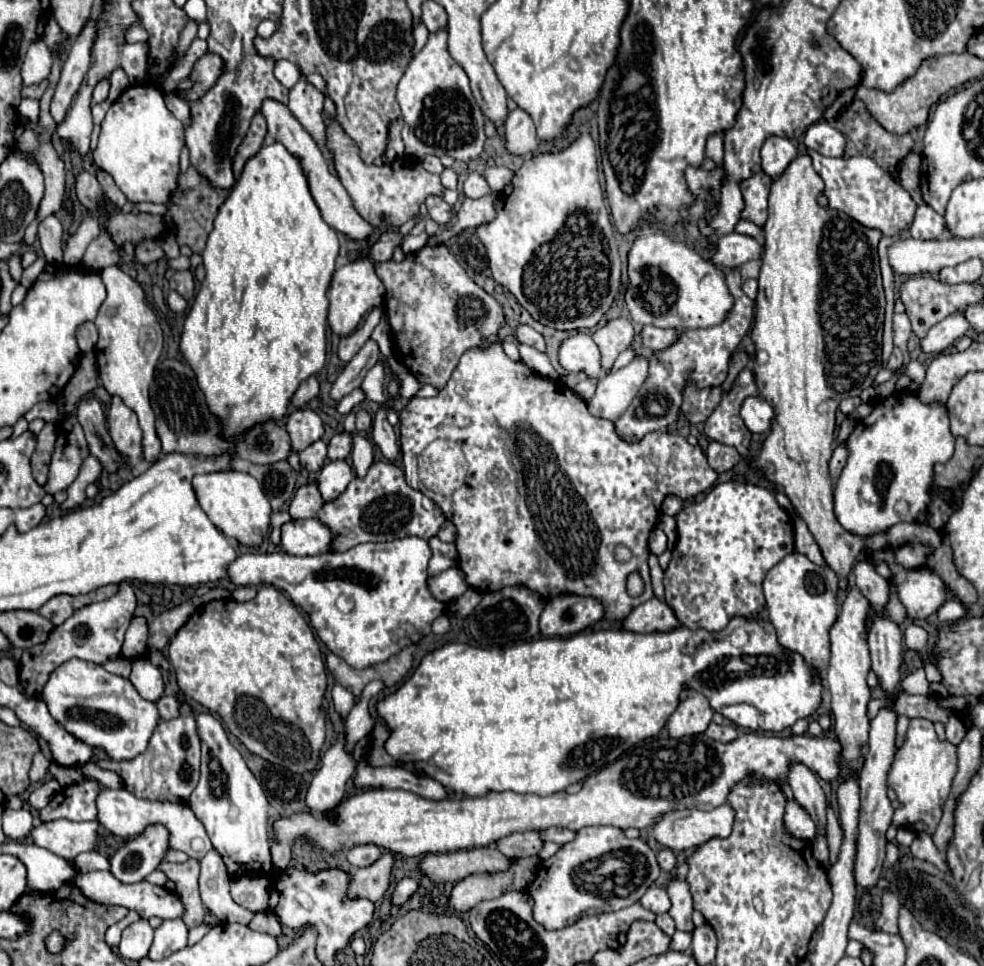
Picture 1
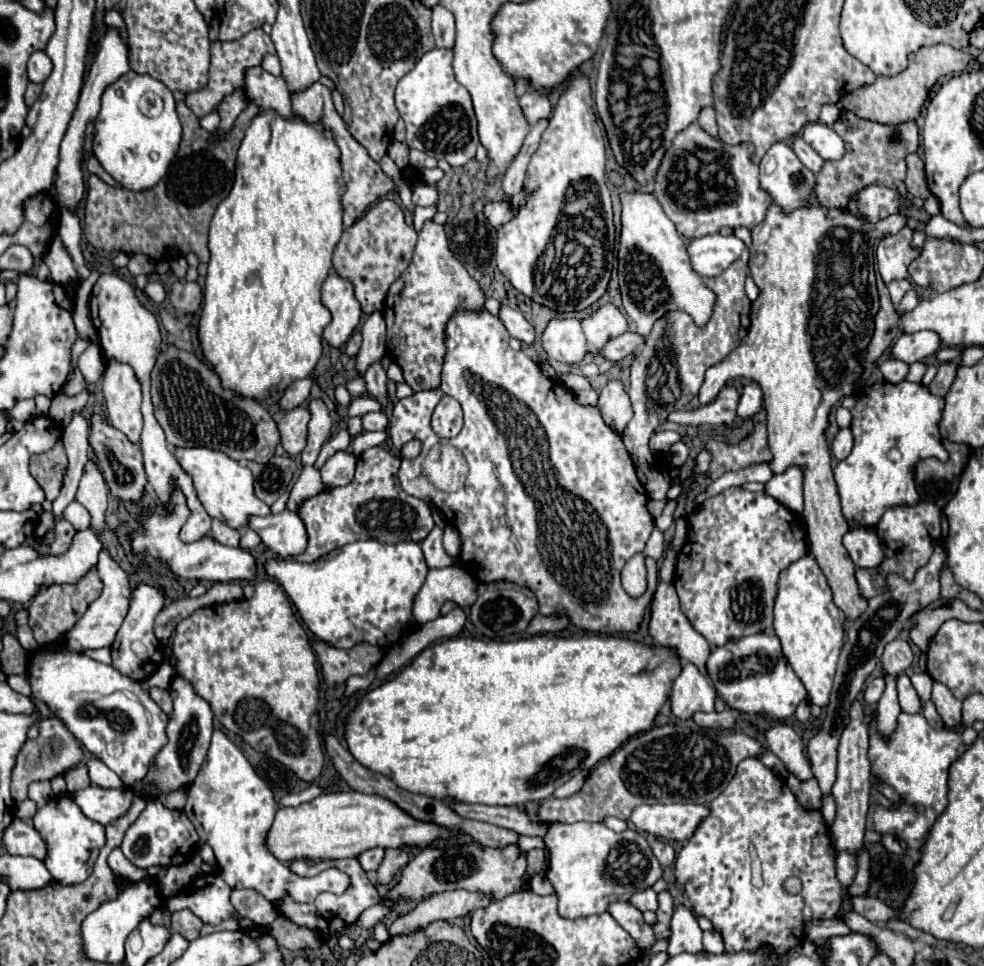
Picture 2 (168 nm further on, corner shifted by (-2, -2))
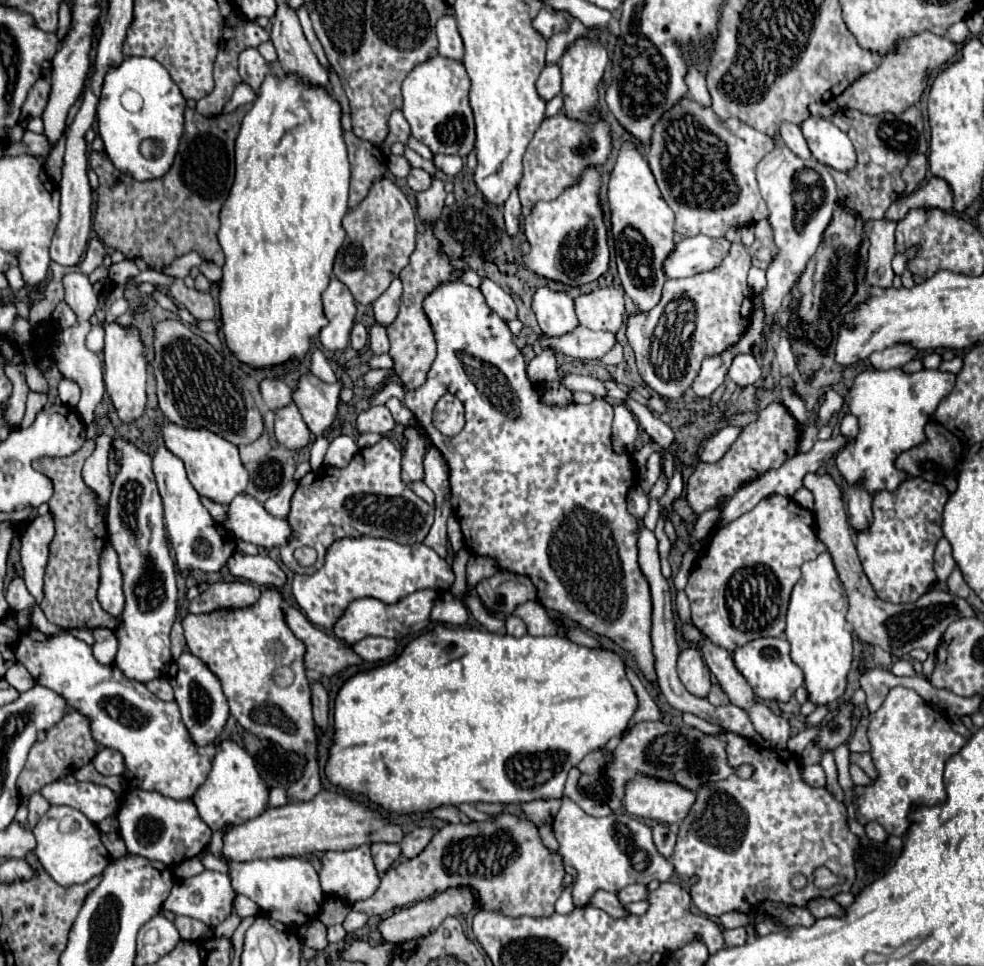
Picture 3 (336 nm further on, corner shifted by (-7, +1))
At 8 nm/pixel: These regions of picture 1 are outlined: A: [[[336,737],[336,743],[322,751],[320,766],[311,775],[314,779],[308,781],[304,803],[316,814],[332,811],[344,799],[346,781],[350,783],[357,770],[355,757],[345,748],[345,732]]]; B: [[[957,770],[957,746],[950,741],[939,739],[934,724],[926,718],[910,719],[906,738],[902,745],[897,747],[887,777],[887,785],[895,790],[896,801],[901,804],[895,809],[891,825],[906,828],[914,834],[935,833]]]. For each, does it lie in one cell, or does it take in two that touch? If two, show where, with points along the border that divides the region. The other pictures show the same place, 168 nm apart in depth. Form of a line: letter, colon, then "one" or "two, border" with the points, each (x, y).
A: one
B: one

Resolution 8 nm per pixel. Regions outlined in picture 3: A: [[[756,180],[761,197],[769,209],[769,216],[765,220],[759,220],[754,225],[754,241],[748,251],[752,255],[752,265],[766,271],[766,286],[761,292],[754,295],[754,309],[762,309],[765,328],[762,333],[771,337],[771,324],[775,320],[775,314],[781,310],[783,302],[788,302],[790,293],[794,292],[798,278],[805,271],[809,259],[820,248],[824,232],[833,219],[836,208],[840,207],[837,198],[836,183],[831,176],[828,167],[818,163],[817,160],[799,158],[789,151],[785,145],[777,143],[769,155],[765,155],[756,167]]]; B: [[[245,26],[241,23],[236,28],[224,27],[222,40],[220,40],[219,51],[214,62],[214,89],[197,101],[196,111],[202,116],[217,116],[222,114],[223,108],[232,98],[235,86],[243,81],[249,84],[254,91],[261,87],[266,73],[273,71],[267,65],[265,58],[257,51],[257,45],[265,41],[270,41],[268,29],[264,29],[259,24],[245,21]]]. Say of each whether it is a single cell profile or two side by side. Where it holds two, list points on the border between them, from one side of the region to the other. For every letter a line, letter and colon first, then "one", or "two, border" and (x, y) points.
A: two, border (766, 218), (771, 229), (773, 243), (777, 250), (765, 269)
B: two, border (256, 48), (251, 46), (245, 47), (237, 56), (237, 73), (242, 80)

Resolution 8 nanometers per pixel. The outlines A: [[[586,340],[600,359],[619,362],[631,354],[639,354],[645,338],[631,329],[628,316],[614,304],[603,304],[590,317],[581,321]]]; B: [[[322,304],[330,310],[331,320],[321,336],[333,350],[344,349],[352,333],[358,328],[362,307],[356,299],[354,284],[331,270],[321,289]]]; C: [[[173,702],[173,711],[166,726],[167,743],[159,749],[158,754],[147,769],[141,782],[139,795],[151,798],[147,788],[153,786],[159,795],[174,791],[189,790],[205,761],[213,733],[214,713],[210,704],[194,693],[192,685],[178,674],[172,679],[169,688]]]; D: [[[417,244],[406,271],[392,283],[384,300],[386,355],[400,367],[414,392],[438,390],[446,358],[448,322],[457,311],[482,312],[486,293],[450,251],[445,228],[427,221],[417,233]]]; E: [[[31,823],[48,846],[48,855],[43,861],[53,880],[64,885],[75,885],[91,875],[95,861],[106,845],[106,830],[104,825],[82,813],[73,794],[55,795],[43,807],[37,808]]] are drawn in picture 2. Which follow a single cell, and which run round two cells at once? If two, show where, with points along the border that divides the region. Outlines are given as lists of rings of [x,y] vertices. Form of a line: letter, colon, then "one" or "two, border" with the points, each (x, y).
A: two, border (630, 329), (615, 336), (601, 349), (595, 351)
B: one
C: one
D: one
E: one

